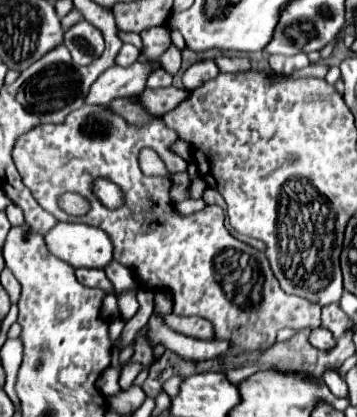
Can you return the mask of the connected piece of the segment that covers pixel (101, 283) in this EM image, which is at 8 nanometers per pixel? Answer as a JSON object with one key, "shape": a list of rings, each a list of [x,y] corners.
{"shape":[[[76,269],[76,277],[86,287],[102,287],[106,293],[112,293],[112,285],[104,271],[90,271],[90,269]]]}

